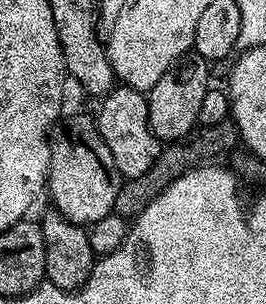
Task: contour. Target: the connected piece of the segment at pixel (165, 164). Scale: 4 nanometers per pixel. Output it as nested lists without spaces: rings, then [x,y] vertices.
[[[231,121],[209,127],[197,126],[190,133],[186,133],[186,137],[165,142],[160,148],[154,165],[150,165],[150,169],[146,169],[146,173],[142,173],[142,177],[124,179],[121,182],[118,197],[112,206],[113,212],[126,220],[135,220],[137,215],[144,212],[146,205],[150,205],[150,201],[154,201],[154,197],[158,197],[169,185],[178,181],[178,177],[199,167],[215,164],[217,161],[223,160],[220,159],[223,155],[231,156],[237,150],[239,143],[240,131]]]

